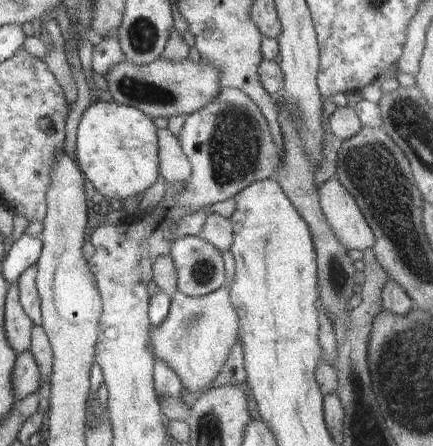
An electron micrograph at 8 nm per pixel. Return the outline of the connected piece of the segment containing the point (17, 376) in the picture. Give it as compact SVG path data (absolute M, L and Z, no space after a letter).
M30 351L18 354L16 364L12 370L12 390L14 400L22 400L29 394L38 391L40 384L40 372L38 364Z

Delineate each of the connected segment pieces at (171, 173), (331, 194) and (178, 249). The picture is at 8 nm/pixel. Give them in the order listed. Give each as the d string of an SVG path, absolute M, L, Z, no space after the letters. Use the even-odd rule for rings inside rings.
M170 128L157 129L159 175L170 184L182 184L191 176L191 164L181 150L177 136Z
M334 176L319 186L319 202L340 244L347 250L373 248L375 238L356 201Z
M186 236L171 244L169 256L177 272L177 290L192 298L210 294L226 285L226 270L222 253L202 237Z

